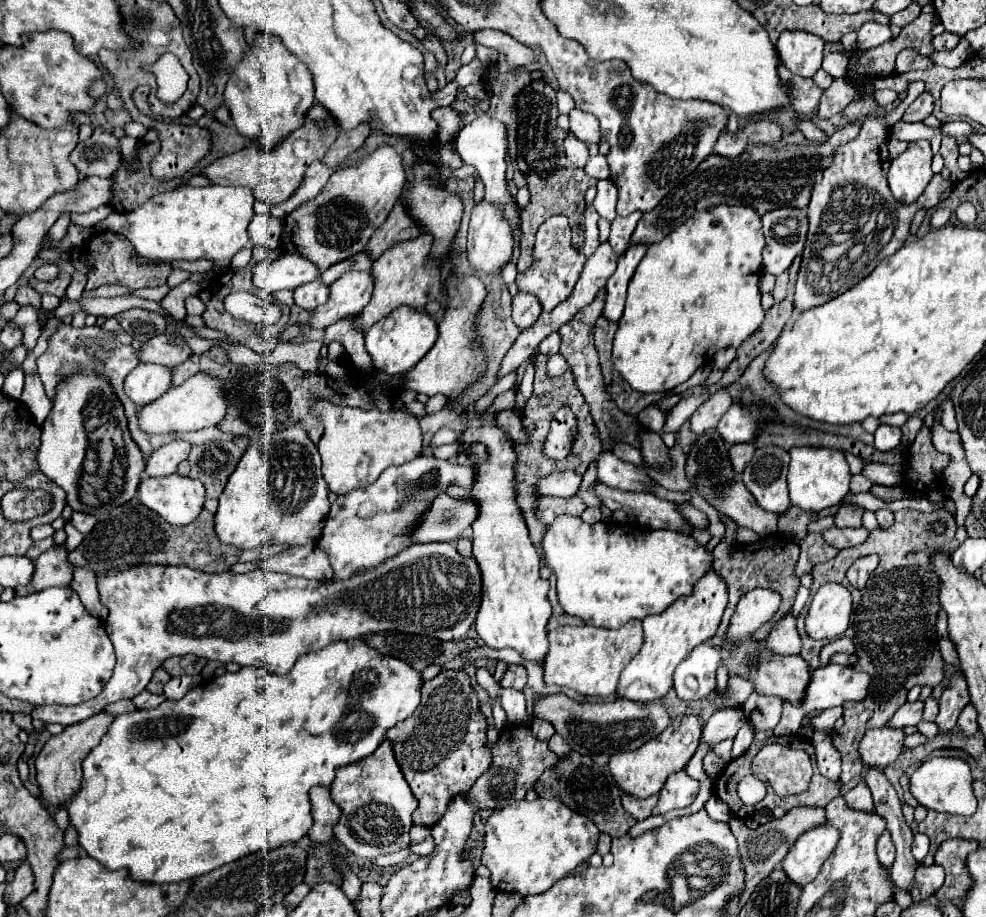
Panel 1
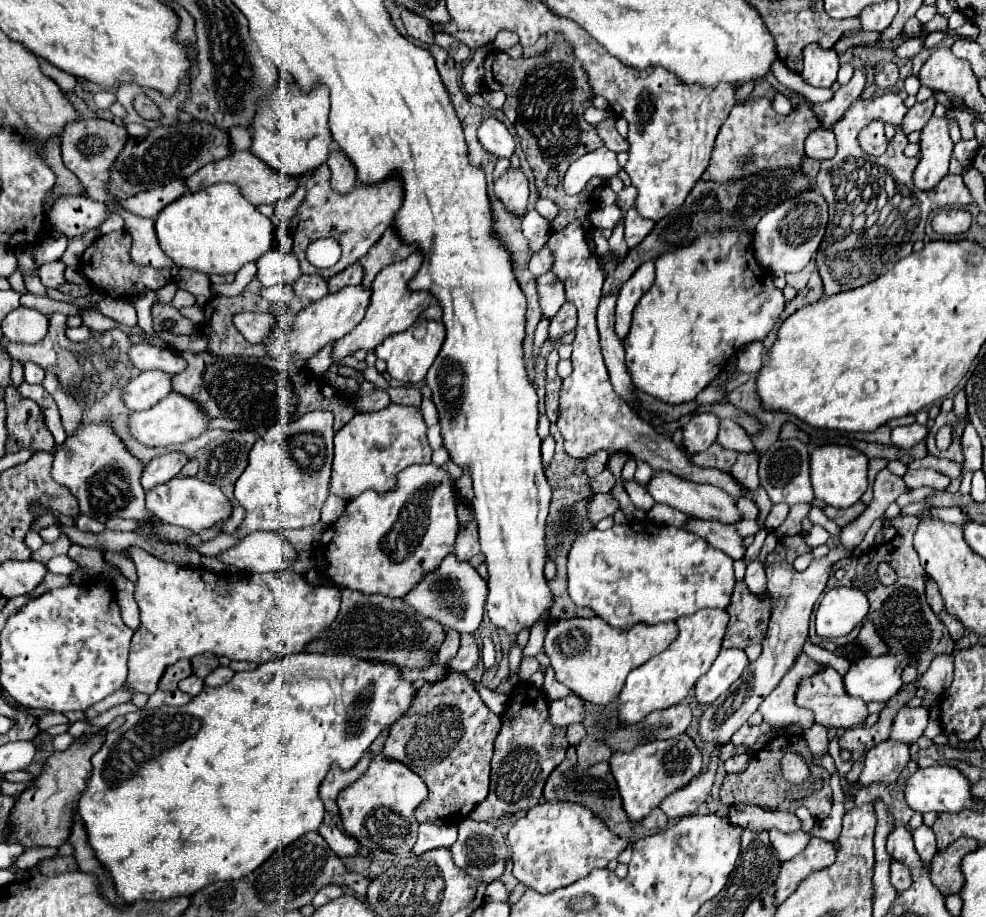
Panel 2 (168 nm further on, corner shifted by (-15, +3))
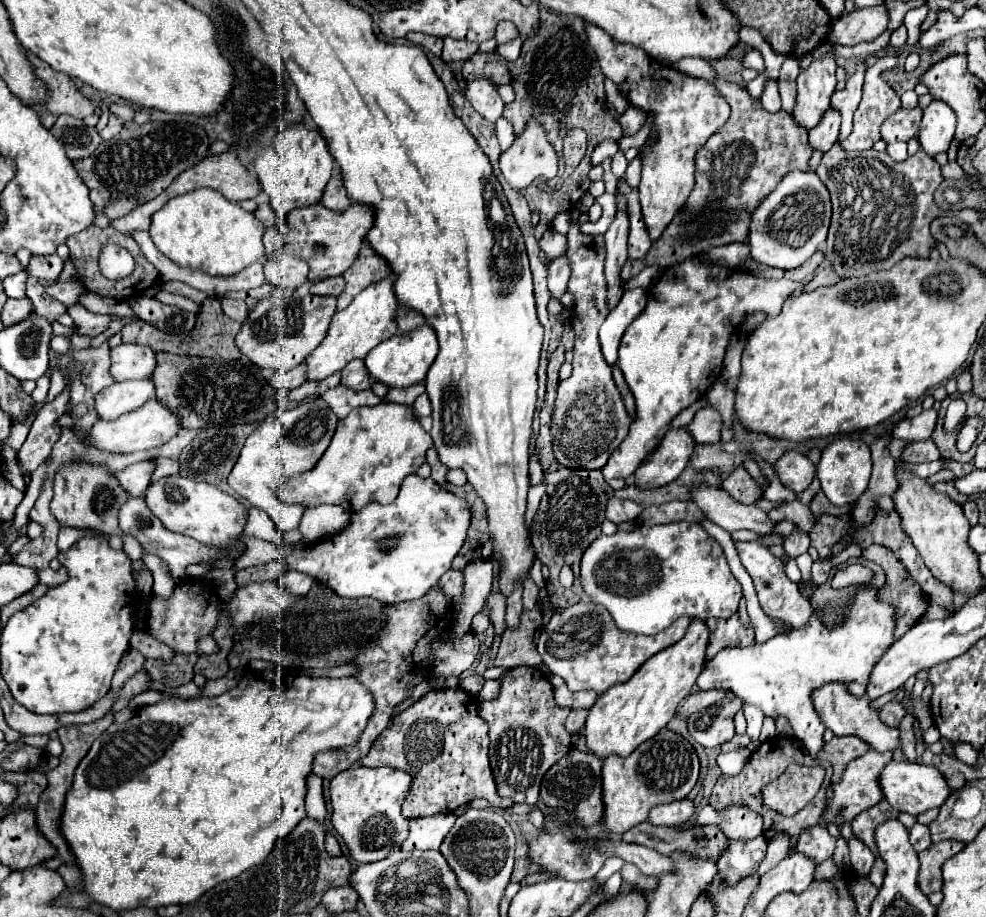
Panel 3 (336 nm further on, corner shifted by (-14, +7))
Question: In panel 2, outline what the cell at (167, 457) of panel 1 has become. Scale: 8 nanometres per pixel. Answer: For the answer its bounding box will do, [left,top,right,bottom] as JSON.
[141,452,189,490]

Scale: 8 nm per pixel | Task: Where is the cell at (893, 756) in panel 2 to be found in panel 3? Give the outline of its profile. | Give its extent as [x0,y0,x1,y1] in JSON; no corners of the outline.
[822,750,892,826]

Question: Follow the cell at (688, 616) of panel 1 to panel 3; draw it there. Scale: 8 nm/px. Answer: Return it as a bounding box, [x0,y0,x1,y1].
[584,618,706,758]

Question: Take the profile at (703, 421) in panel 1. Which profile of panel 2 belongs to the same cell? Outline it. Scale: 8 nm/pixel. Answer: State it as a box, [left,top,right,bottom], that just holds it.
[683,414,719,456]

